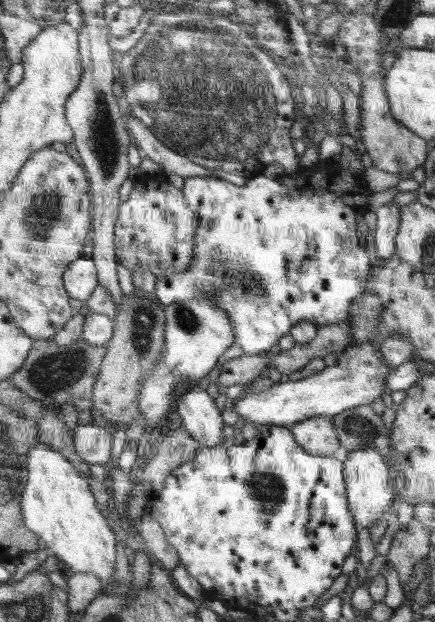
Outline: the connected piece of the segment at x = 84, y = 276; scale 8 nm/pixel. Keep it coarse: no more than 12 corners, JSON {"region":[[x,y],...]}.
{"region":[[92,257],[70,263],[66,292],[86,300],[99,285]]}

